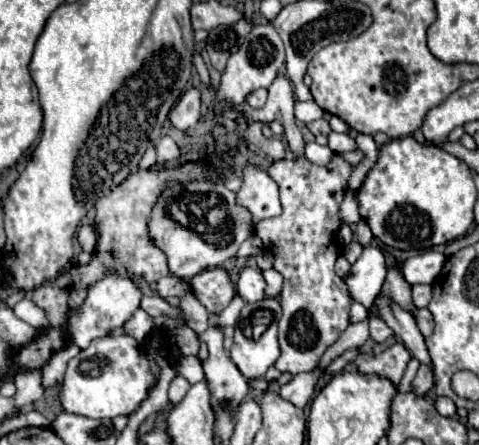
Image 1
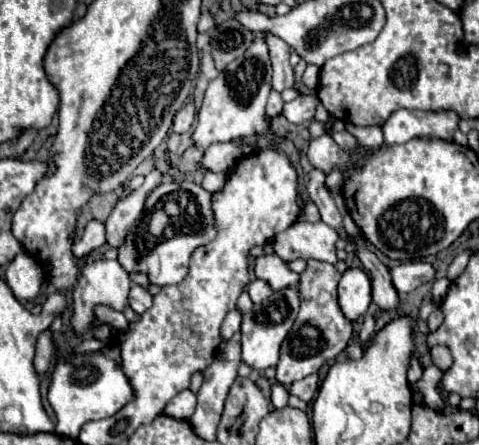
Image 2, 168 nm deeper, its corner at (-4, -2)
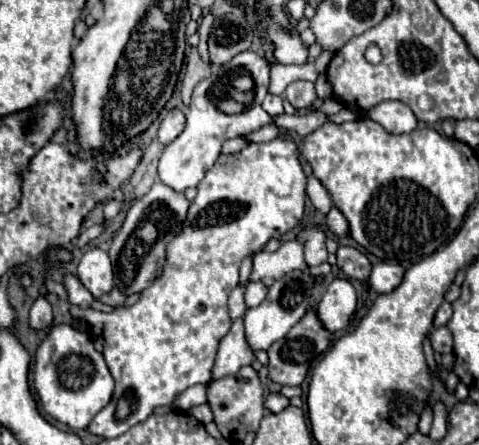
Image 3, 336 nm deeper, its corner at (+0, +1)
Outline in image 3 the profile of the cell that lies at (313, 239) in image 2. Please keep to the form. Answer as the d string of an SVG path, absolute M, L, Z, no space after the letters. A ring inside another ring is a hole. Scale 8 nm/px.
M320 226L306 228L304 232L298 234L298 238L304 242L304 256L306 256L306 262L310 266L318 266L318 264L326 262L326 258L328 258L326 246L324 246L326 234Z

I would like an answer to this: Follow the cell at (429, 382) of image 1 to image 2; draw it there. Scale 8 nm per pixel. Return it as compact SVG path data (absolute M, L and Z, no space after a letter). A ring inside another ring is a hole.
M436 345L436 347L432 347L430 349L430 353L432 353L432 363L440 369L440 371L448 371L450 369L450 365L452 365L452 357L450 357L450 351L446 349L446 347L440 347L440 345Z

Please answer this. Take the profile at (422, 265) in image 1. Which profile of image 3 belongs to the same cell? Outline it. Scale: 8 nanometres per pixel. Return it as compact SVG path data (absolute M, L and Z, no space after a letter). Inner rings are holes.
M378 262L370 270L368 286L378 294L386 294L392 292L402 282L402 276L404 276L404 268L400 264Z

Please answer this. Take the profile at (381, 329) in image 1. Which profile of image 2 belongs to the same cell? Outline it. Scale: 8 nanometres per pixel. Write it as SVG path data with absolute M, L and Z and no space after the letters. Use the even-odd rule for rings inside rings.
M350 267L342 273L338 285L338 301L342 313L350 321L356 321L366 313L372 303L372 281L368 279L368 273L364 269Z

